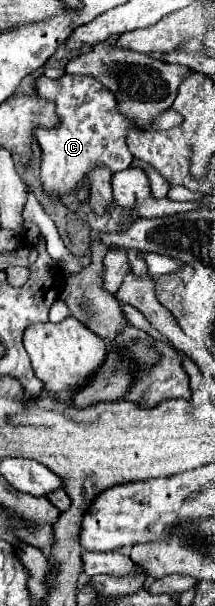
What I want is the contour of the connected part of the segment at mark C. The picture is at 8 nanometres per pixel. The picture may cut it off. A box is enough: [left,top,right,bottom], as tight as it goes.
[36,74,138,198]

